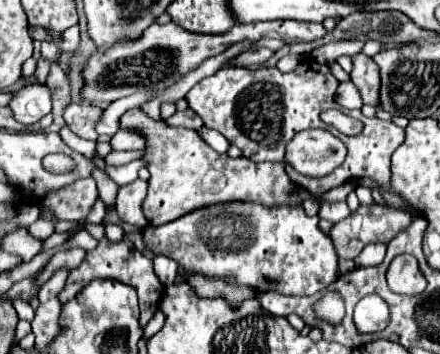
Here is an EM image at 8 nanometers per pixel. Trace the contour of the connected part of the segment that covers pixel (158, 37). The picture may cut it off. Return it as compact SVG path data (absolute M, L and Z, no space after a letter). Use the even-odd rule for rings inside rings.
M270 20L270 22L250 22L250 24L236 24L232 30L224 34L192 34L182 30L174 22L160 26L152 24L138 40L132 42L118 42L106 52L98 52L90 58L84 78L84 98L88 100L106 100L114 102L118 98L144 92L144 90L164 90L178 82L184 74L196 70L200 62L210 56L222 54L228 46L244 40L258 40L258 38L280 38L286 44L296 42L312 42L326 34L322 24L316 22L298 22L298 20Z

